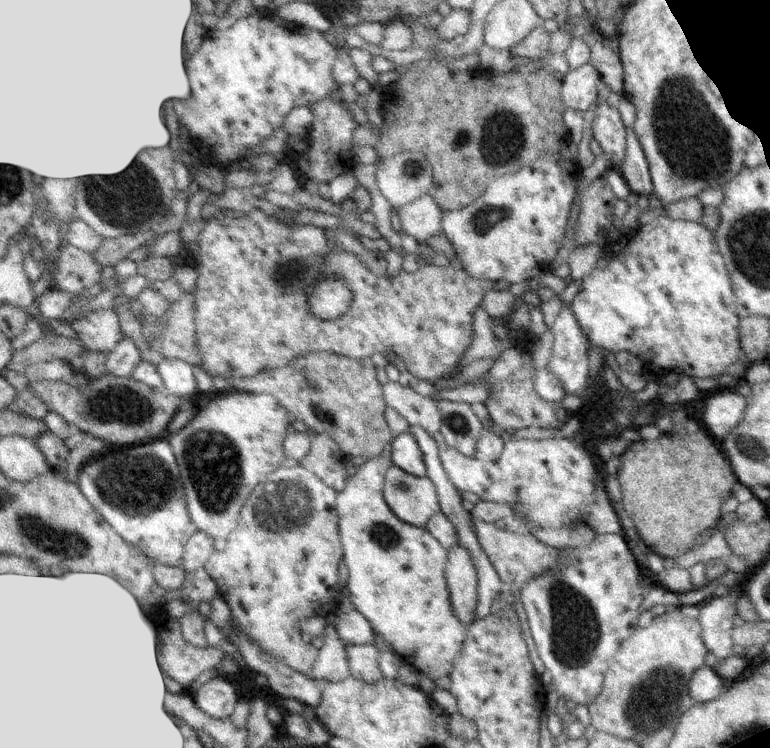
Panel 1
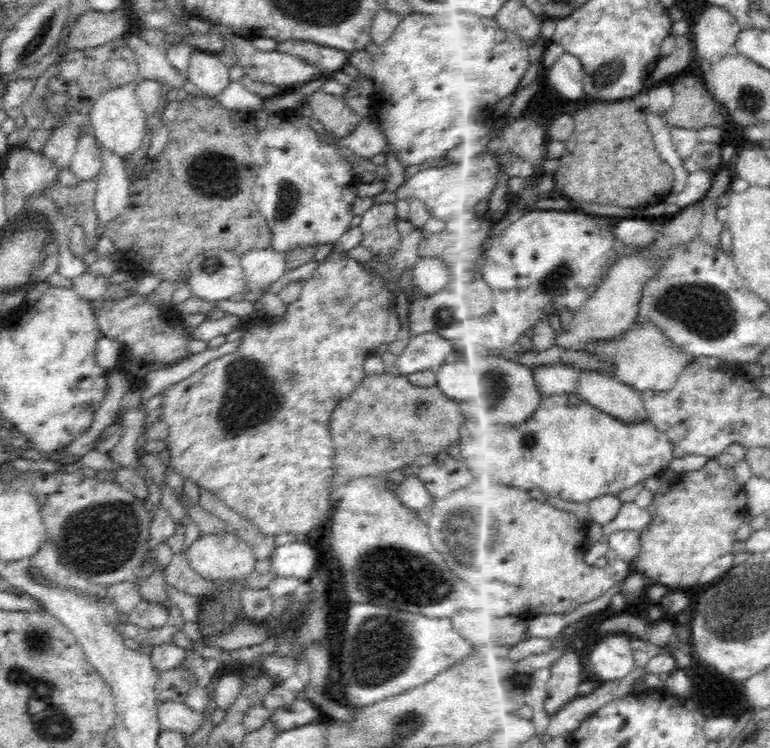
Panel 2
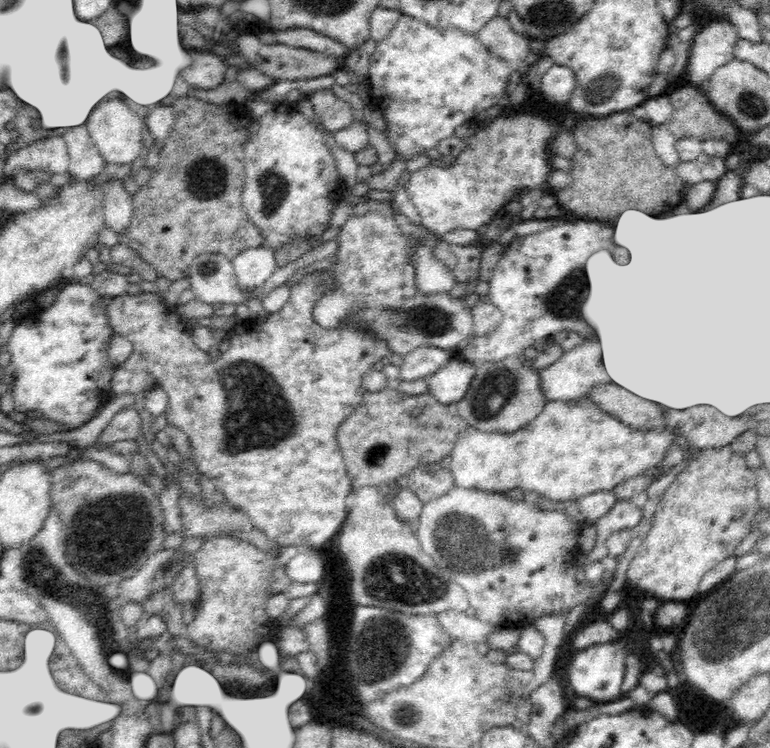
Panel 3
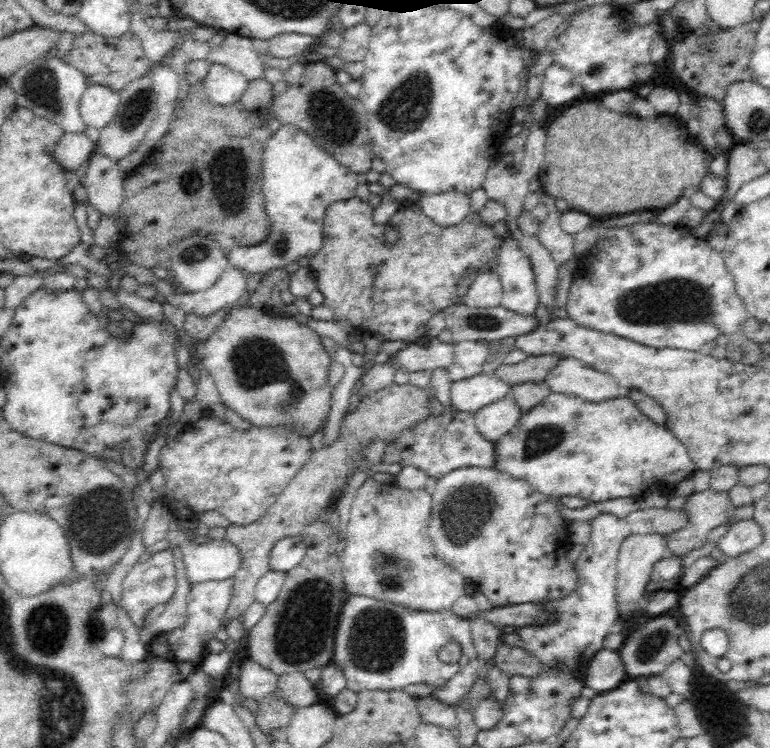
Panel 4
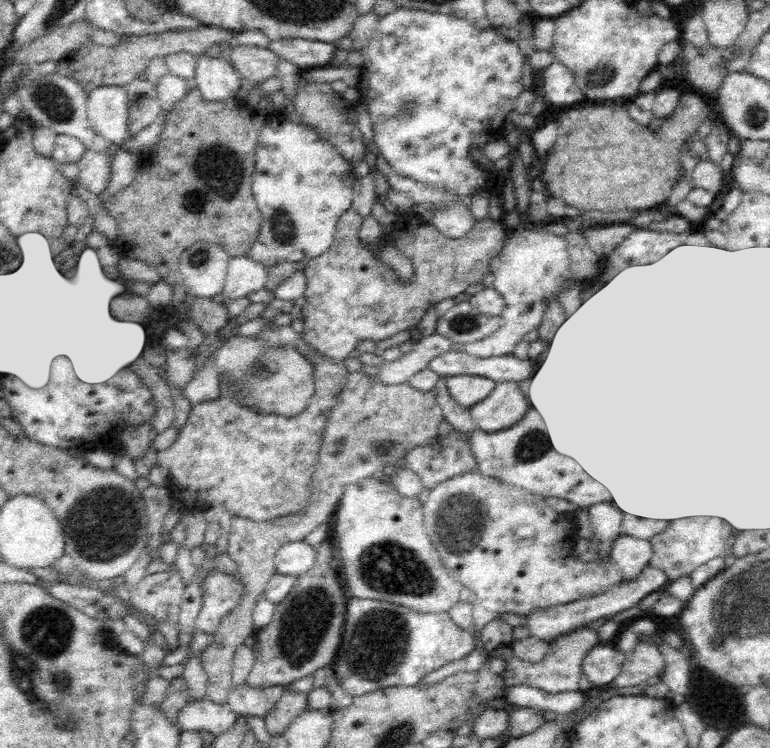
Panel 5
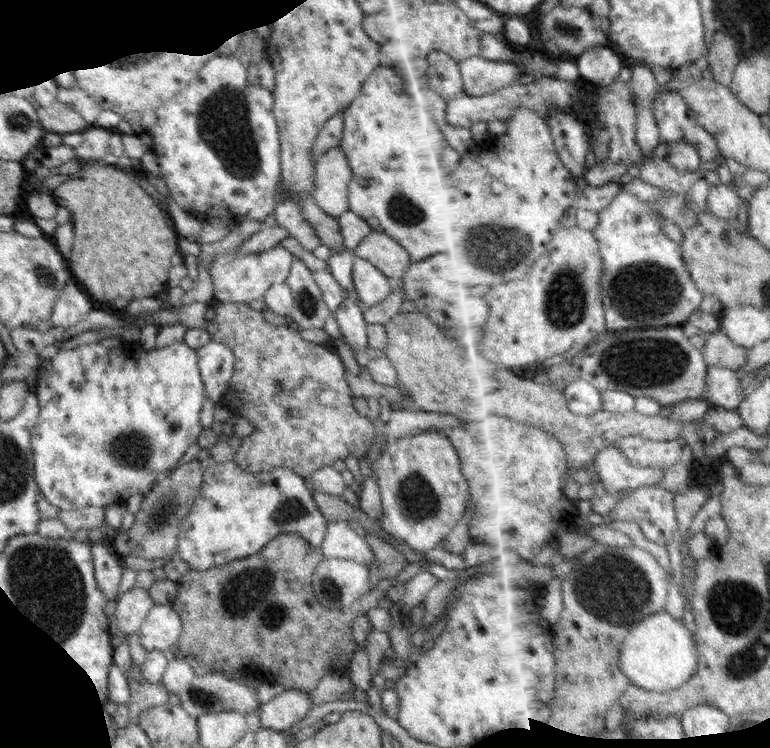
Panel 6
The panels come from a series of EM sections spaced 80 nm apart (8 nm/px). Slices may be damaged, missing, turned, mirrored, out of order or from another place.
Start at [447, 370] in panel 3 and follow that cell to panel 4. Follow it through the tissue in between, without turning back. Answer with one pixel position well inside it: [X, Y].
[468, 396]

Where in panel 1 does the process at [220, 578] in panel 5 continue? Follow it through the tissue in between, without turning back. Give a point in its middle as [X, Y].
[99, 331]

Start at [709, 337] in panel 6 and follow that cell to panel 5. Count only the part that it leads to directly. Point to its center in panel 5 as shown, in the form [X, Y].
[291, 704]

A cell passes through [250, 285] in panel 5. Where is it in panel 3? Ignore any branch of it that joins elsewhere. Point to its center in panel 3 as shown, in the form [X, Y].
[252, 268]

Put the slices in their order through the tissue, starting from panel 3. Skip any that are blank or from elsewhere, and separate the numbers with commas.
3, 2, 1, 5, 6, 4

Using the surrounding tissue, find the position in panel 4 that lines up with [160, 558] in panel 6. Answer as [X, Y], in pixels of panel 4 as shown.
[289, 102]

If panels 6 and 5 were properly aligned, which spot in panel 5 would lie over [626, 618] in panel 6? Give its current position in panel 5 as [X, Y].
[70, 524]

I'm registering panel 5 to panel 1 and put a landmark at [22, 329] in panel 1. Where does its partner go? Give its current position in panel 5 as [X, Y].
[193, 679]

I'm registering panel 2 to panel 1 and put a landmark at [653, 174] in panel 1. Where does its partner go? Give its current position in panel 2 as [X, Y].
[328, 44]

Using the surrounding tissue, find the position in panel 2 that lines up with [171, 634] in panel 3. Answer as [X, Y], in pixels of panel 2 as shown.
[170, 631]

